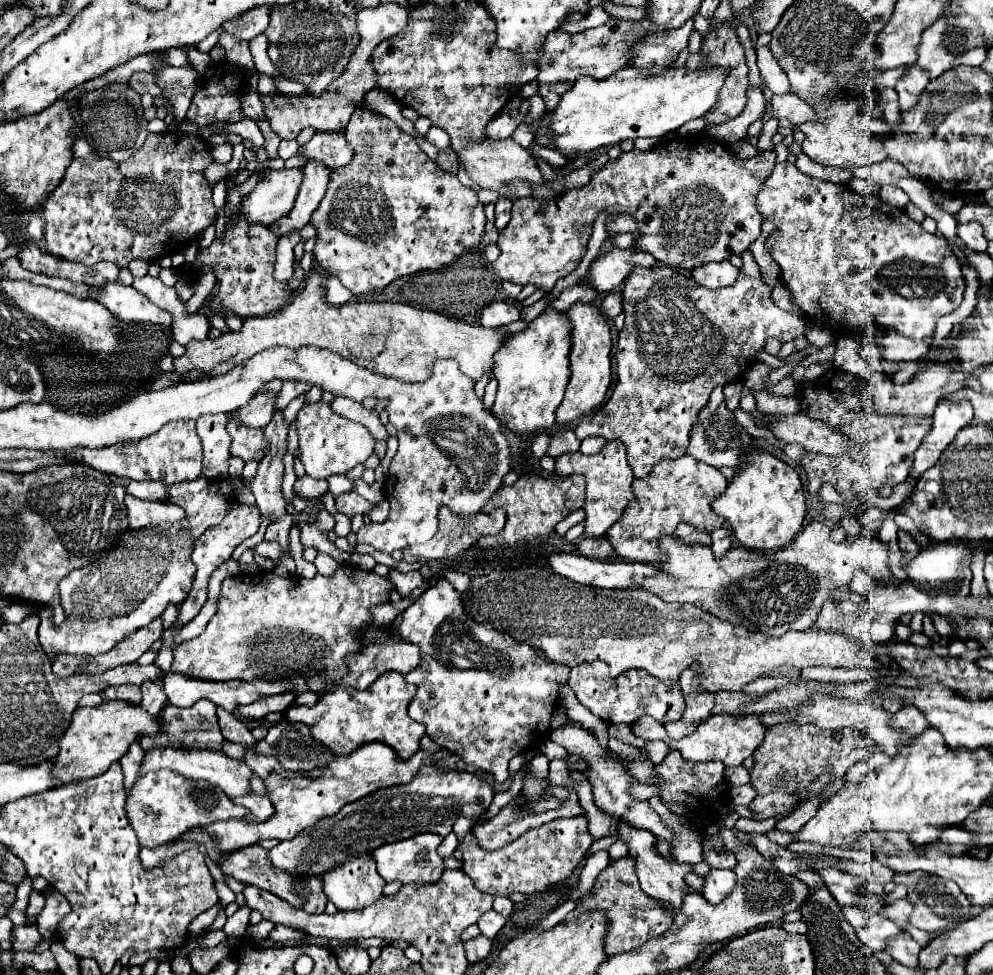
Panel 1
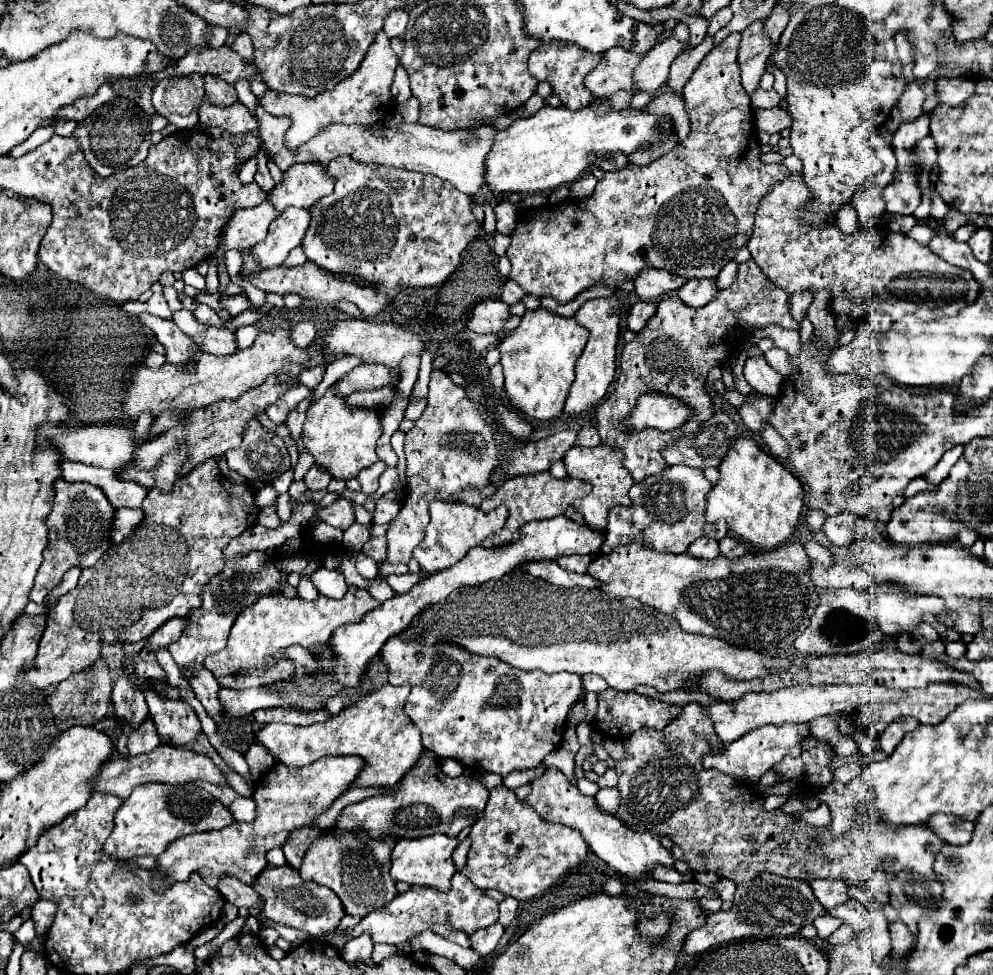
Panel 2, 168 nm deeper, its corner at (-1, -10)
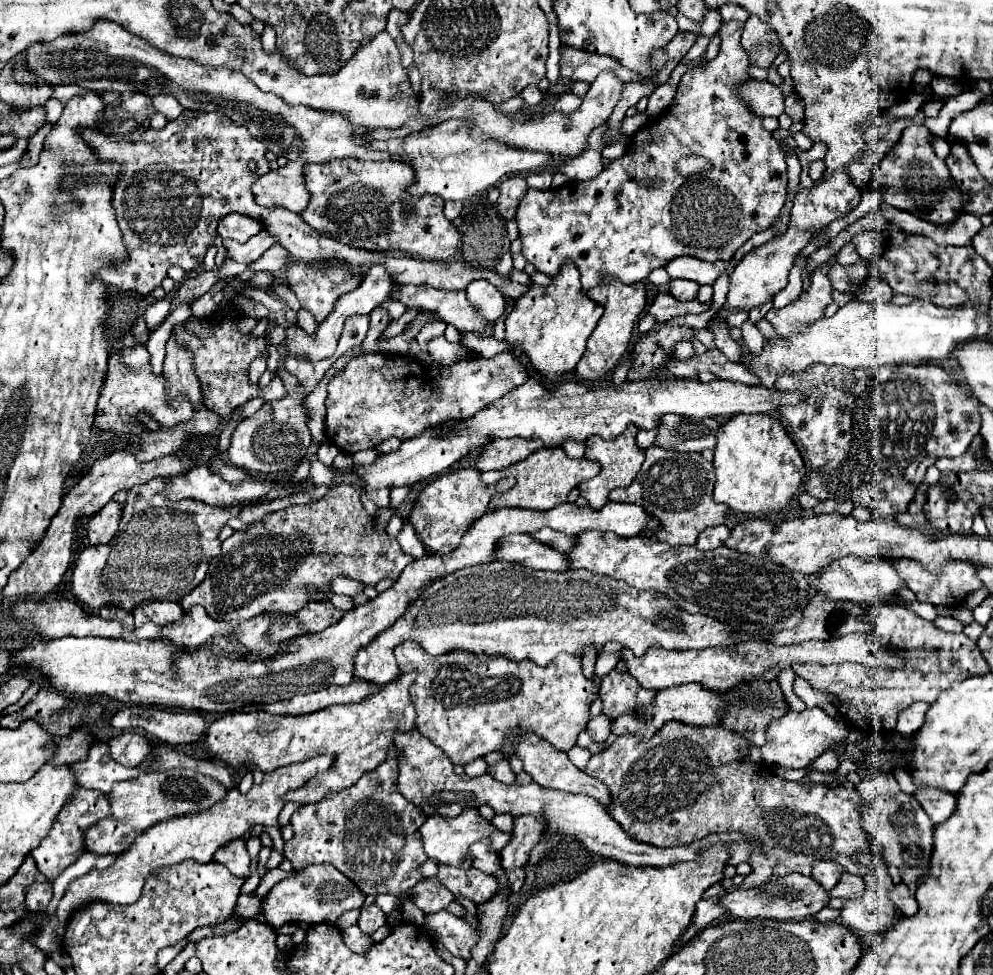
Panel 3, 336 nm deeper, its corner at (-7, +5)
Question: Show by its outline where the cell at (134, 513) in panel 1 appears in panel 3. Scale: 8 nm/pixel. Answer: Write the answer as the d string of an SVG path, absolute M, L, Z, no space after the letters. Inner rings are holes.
M109 501L97 515L93 515L87 525L89 545L105 545L111 541L117 533L121 513L123 509L117 505L117 501Z

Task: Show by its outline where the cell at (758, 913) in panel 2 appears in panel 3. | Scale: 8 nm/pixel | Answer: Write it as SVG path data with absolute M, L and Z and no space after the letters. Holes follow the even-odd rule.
M791 873L787 877L779 877L777 881L769 881L761 887L753 889L735 889L721 901L729 915L733 919L777 919L777 921L789 921L789 919L809 919L829 903L827 891L813 881L811 877Z

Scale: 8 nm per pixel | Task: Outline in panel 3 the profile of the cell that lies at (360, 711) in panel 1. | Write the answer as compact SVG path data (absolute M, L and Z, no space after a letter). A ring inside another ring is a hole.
M407 673L361 703L331 705L301 717L273 715L267 711L227 713L207 729L203 739L205 757L219 759L233 769L259 769L263 773L271 773L281 765L305 761L313 755L333 755L333 765L327 773L319 773L301 789L285 795L285 801L295 801L301 805L317 803L329 793L351 787L363 773L369 773L379 763L383 763L393 735L397 731L409 731L415 727L415 707L411 705L407 691L413 681L415 673Z

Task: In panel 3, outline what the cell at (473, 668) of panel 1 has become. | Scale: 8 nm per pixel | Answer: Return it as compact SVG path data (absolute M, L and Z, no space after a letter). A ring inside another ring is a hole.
M405 641L395 649L395 657L401 671L417 671L417 679L409 687L411 703L417 711L417 729L441 747L453 765L467 765L491 751L501 751L509 757L513 753L513 745L507 743L507 739L517 735L517 731L533 731L559 751L569 751L575 745L577 735L587 727L591 719L591 703L599 695L599 687L581 671L581 657L571 653L559 653L547 667L539 667L533 665L533 661L509 661L507 657L491 659L465 651L433 657L415 641Z

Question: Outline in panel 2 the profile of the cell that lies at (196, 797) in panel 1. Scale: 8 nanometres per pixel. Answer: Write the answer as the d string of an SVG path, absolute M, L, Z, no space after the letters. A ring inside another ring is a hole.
M145 784L135 788L133 794L117 810L115 828L111 836L105 840L103 850L119 860L131 860L147 854L159 856L171 842L175 842L181 836L207 830L221 830L231 822L231 812L209 792L195 784Z

